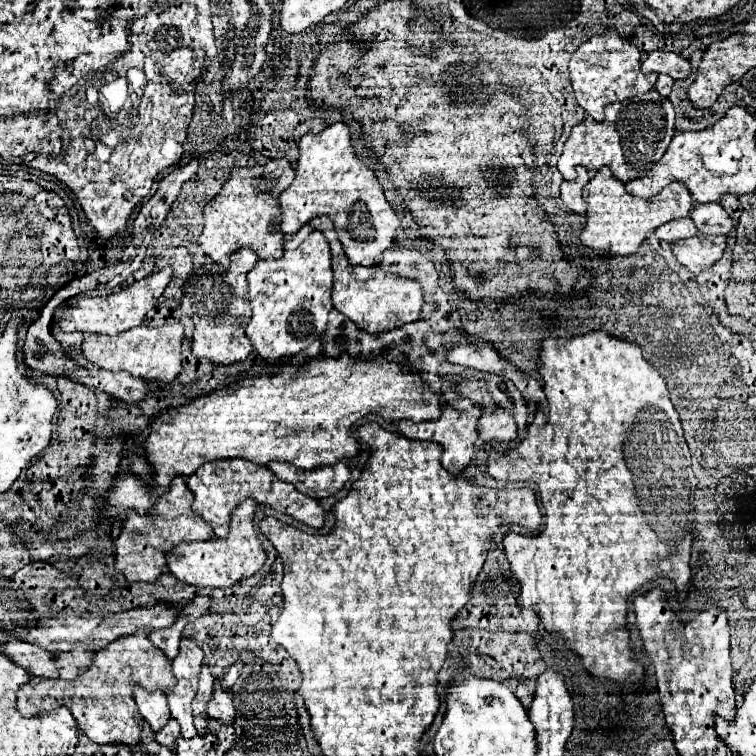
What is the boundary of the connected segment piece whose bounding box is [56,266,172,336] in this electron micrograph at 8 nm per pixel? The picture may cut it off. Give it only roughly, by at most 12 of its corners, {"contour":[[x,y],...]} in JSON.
{"contour":[[172,268],[100,298],[70,298],[62,332],[120,334],[144,322]]}

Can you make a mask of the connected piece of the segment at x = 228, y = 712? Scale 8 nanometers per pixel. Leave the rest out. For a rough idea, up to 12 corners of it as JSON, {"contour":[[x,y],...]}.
{"contour":[[214,686],[208,702],[210,718],[232,724],[232,692]]}

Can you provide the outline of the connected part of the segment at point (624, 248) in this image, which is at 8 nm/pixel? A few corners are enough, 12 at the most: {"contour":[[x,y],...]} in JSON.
{"contour":[[608,168],[584,186],[580,242],[636,254],[694,208],[682,184],[640,200]]}

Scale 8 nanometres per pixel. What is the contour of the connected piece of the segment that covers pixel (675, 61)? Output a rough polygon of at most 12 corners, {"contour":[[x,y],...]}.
{"contour":[[650,52],[642,72],[688,78],[690,62],[674,52]]}

